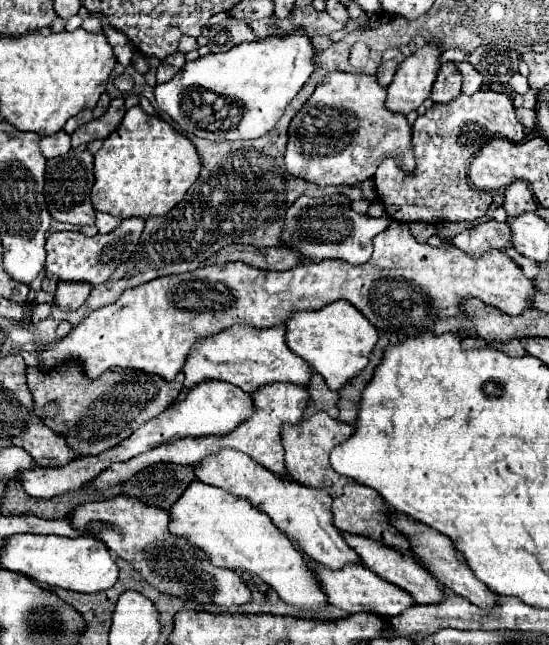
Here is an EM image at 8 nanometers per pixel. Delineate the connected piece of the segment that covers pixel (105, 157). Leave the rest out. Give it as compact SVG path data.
M133 106L125 112L125 118L119 128L103 140L101 150L95 154L95 184L91 188L91 202L95 210L107 212L115 218L163 216L183 200L185 192L197 180L199 170L201 162L195 152L195 146L181 132L177 132L159 116L149 116L139 106Z

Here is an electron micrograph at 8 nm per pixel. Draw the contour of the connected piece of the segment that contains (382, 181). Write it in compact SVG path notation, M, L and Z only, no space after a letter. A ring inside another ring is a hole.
M479 90L473 96L461 94L455 102L449 104L433 104L423 116L419 116L413 124L413 140L411 150L415 156L415 170L409 174L397 164L395 158L383 158L377 172L375 172L375 190L379 200L385 206L385 212L397 220L397 222L427 222L427 224L441 224L441 222L473 222L477 218L483 218L487 208L491 206L491 192L475 188L471 178L467 176L471 160L481 152L481 148L487 144L489 138L503 136L511 142L521 142L525 138L523 126L515 116L513 98L505 92L493 92L493 90Z

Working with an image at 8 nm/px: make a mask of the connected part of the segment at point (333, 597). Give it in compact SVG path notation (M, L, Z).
M313 564L313 568L317 572L321 586L325 586L329 602L333 606L345 610L347 614L373 612L373 614L383 614L383 616L397 616L397 614L405 612L407 608L415 606L415 600L411 598L411 594L407 594L399 586L389 584L387 580L375 576L373 570L369 570L365 566L345 566L343 570L337 570L337 572L317 566L317 564Z

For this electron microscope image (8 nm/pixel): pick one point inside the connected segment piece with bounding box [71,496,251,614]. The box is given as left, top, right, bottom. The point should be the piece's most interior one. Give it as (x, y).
(140, 534)

